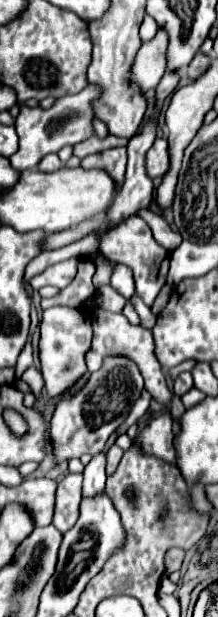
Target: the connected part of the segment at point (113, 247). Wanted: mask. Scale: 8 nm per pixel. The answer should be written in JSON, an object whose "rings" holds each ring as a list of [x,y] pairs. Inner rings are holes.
{"rings":[[[132,216],[126,222],[122,222],[120,226],[104,232],[100,236],[100,254],[112,262],[120,262],[132,268],[134,272],[134,282],[136,282],[136,294],[150,306],[154,302],[154,298],[158,296],[160,288],[166,282],[166,274],[168,274],[168,262],[170,262],[170,254],[154,240],[152,230],[148,228],[148,224],[138,218]]]}

